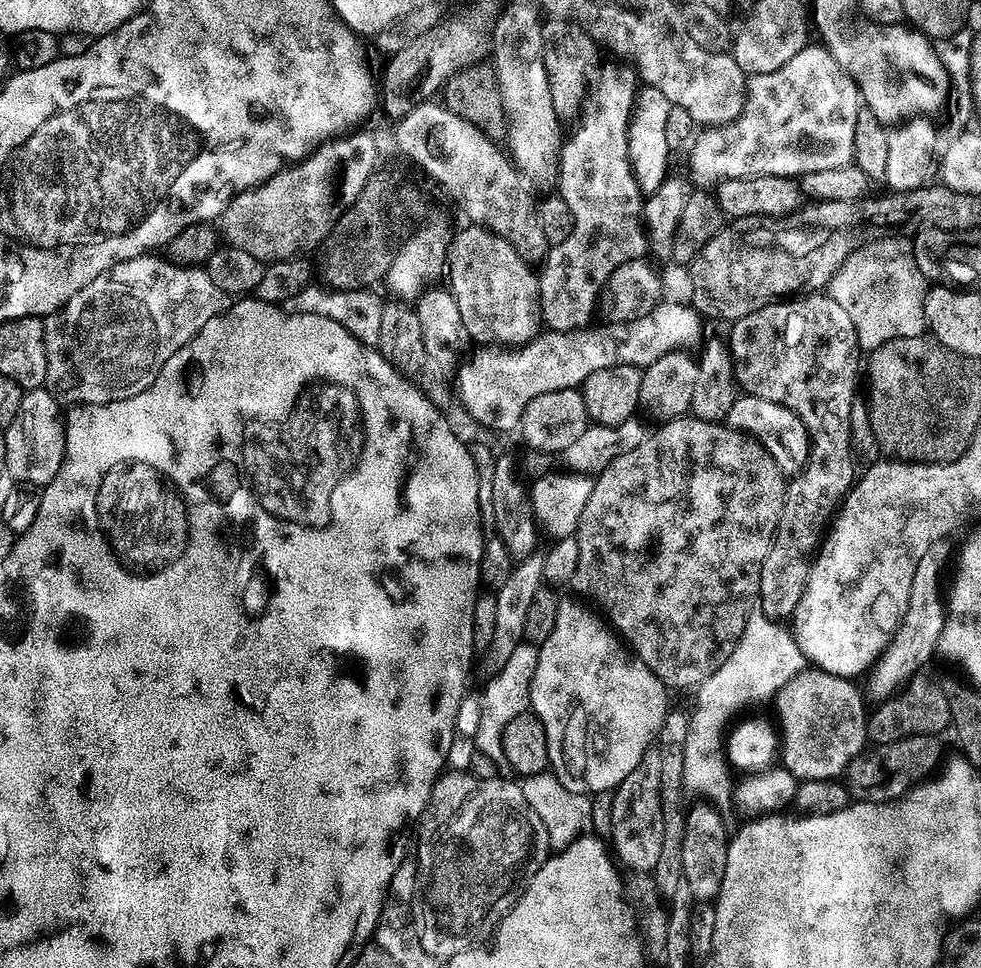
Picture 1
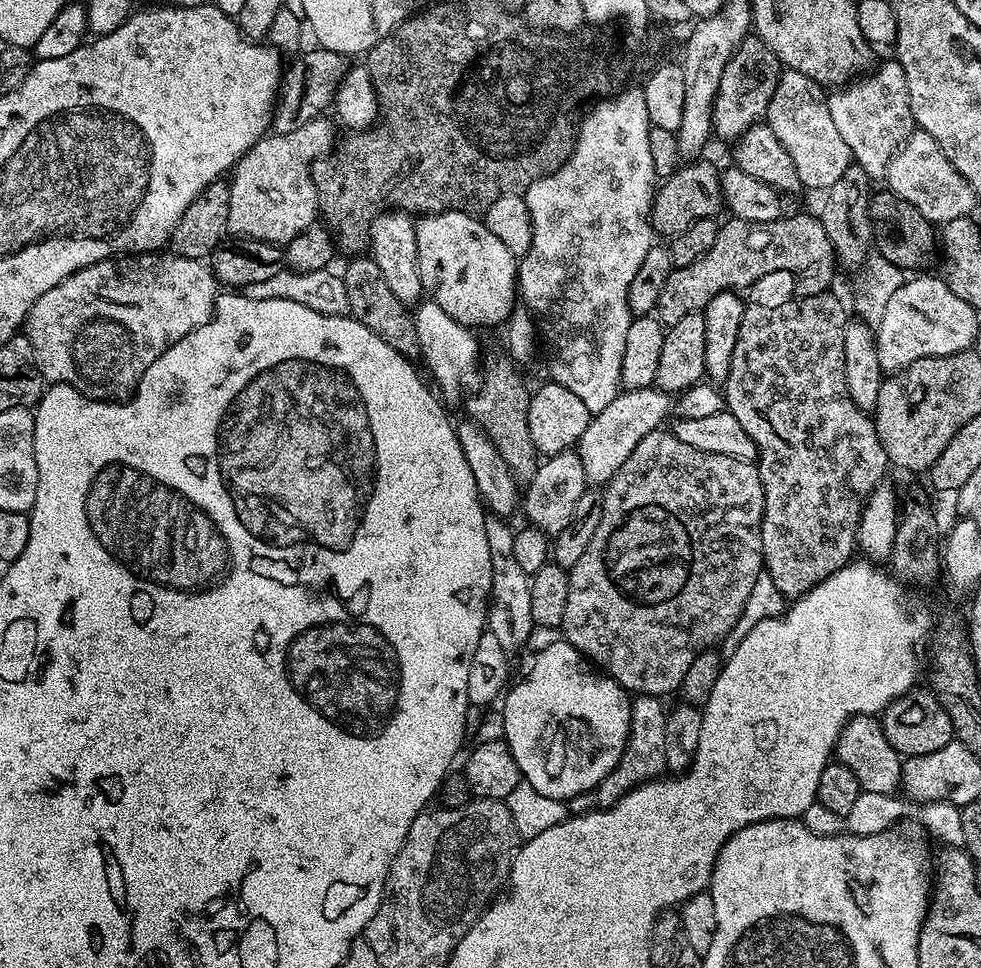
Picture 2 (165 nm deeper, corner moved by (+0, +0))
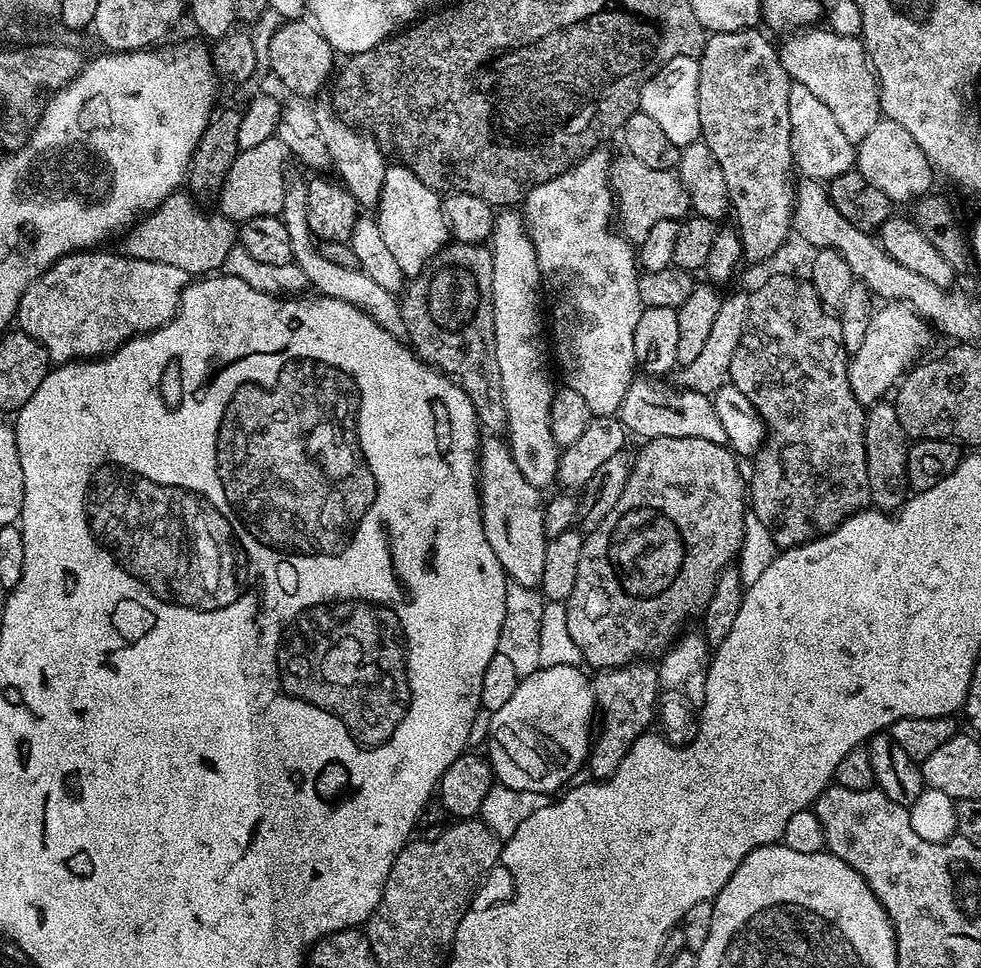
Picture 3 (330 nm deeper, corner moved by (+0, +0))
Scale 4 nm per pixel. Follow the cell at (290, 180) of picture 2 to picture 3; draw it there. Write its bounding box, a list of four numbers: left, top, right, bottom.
[218,138,290,222]

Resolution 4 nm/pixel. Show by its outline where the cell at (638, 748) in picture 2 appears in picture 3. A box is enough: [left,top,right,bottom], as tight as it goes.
[586,662,660,780]

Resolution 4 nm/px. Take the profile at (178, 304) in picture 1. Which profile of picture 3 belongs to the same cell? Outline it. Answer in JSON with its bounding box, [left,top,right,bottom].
[16,250,190,365]

